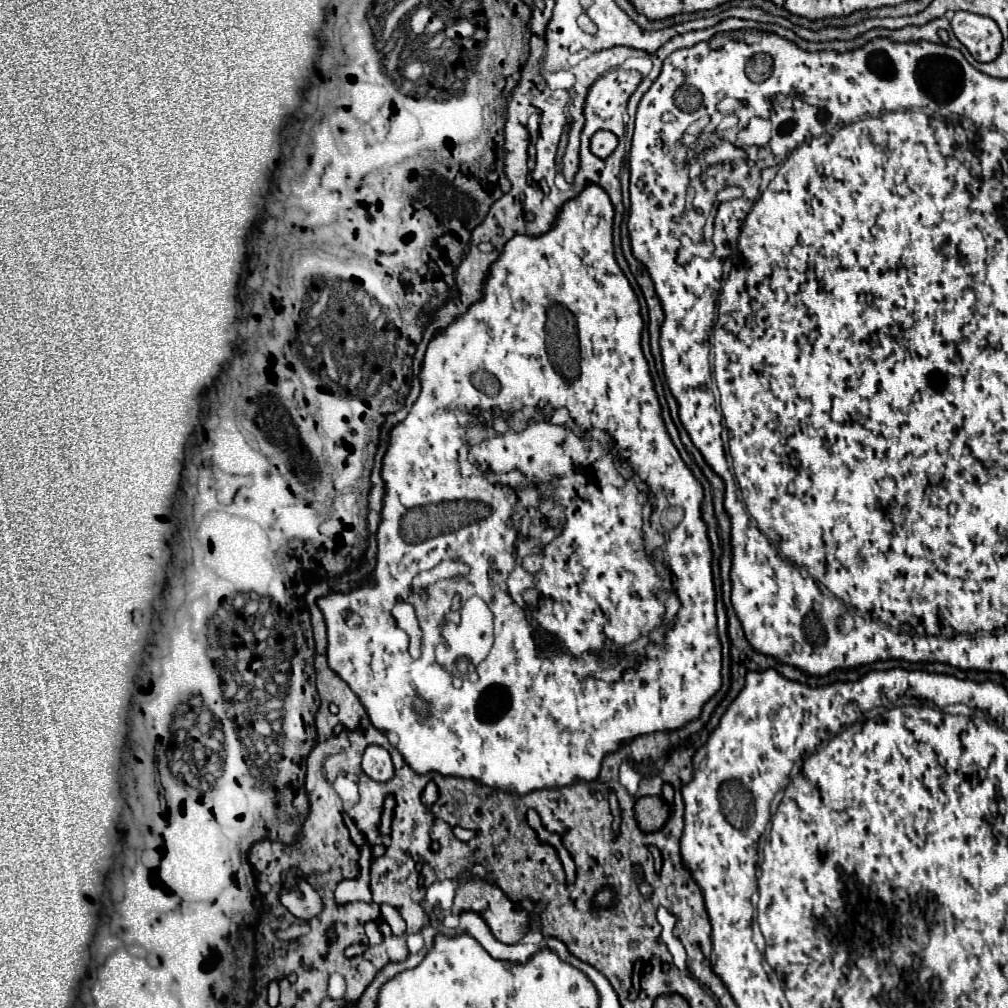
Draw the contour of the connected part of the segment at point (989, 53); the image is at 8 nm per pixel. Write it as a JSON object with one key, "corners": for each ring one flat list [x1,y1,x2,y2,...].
{"corners":[[959,10,951,20,951,28,975,60,991,62,999,56,1003,38,997,24,991,18]]}

